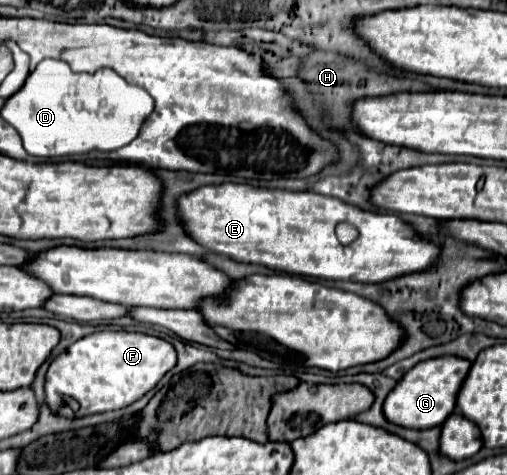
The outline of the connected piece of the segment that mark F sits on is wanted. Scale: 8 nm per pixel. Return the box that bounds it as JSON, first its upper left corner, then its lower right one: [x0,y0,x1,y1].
[45,330,177,418]

